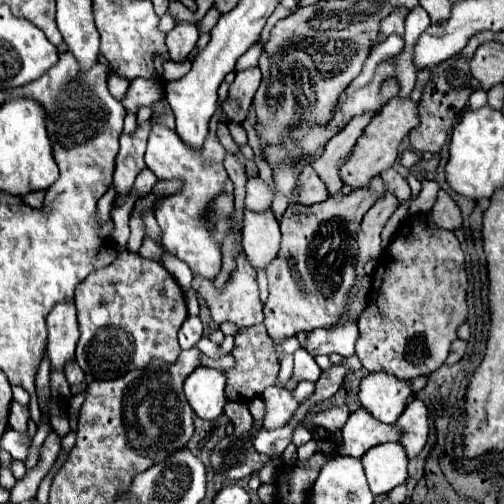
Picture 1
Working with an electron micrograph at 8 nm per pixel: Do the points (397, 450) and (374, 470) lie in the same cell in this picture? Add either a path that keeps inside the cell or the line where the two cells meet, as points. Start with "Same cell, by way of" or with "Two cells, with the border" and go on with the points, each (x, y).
Same cell, by way of (385, 461)

